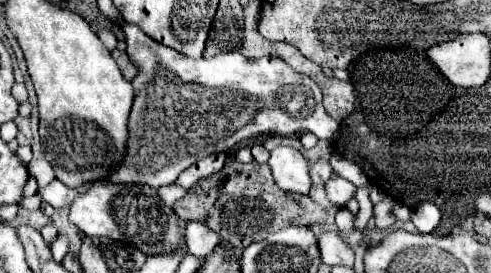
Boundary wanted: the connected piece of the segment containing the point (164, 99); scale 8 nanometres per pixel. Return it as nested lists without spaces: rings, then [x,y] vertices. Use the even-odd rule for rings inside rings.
[[[125,24],[123,32],[125,42],[129,38],[129,58],[137,68],[137,76],[131,80],[135,88],[135,100],[129,114],[129,140],[125,158],[101,182],[137,182],[159,188],[175,182],[177,176],[195,160],[201,160],[213,152],[227,152],[241,140],[255,138],[259,134],[293,136],[299,132],[313,132],[323,140],[335,138],[339,124],[325,112],[321,102],[321,88],[309,76],[295,72],[281,58],[263,56],[249,60],[241,52],[223,52],[213,58],[193,60],[151,40],[145,32],[141,32],[141,28],[133,24]]]

